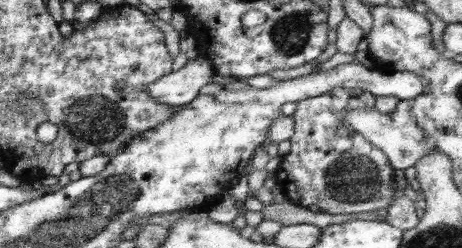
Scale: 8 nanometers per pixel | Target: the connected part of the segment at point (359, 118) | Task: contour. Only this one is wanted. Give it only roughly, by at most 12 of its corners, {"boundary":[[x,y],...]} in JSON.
{"boundary":[[412,100],[389,114],[345,113],[354,137],[381,147],[394,170],[414,167],[434,140],[415,122]]}

